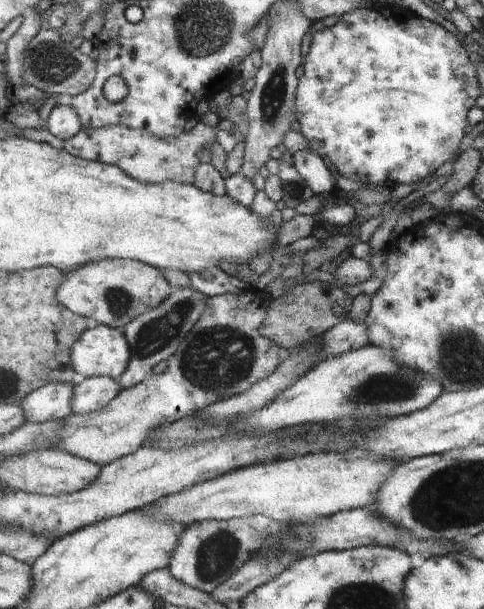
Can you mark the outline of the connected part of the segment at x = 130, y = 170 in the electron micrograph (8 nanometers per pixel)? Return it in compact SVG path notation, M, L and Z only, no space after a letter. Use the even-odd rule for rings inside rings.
M199 121L186 135L162 138L137 128L124 125L81 128L77 135L64 141L64 150L84 160L93 160L122 168L127 175L146 184L164 184L166 181L193 184L199 159L199 151L205 143L216 141L216 126L206 126ZM207 135L207 141L205 141Z

